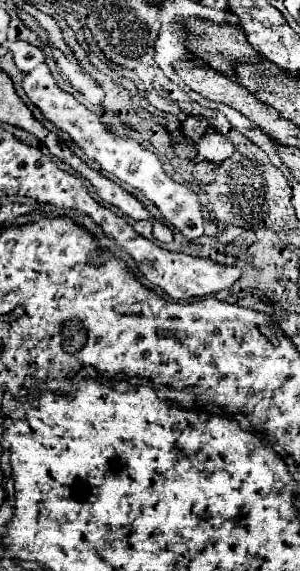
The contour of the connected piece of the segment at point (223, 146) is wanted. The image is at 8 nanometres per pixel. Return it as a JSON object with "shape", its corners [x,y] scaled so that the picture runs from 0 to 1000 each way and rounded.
{"shape":[[[687,229],[687,236],[653,250],[660,275],[700,282],[700,285],[740,285],[780,268],[773,250],[747,243],[747,236],[727,236],[720,229]]]}

